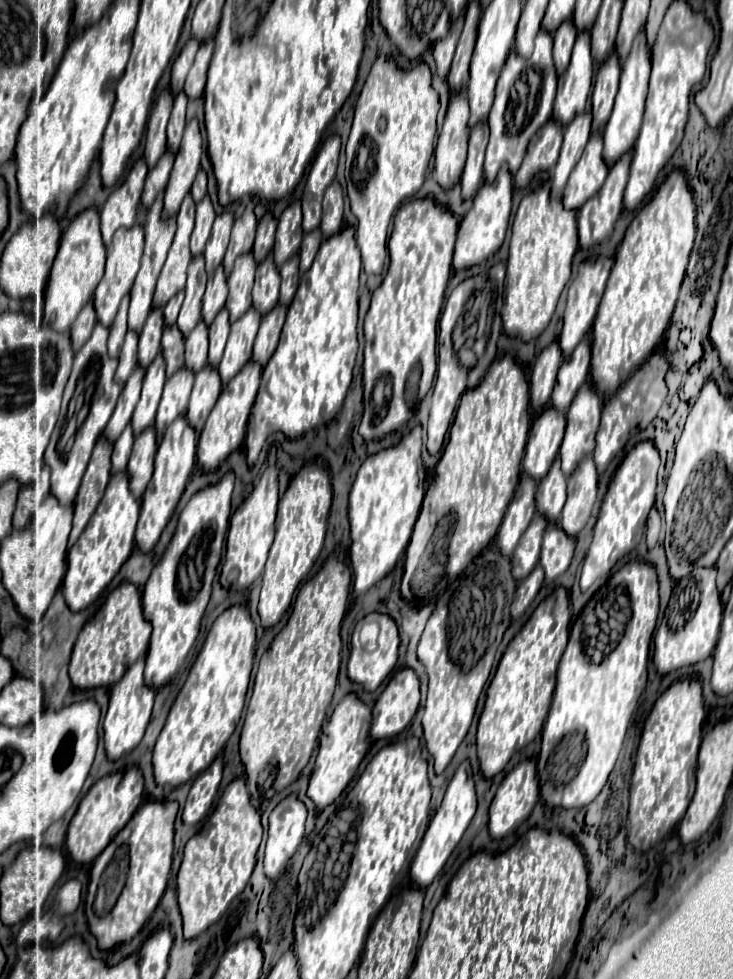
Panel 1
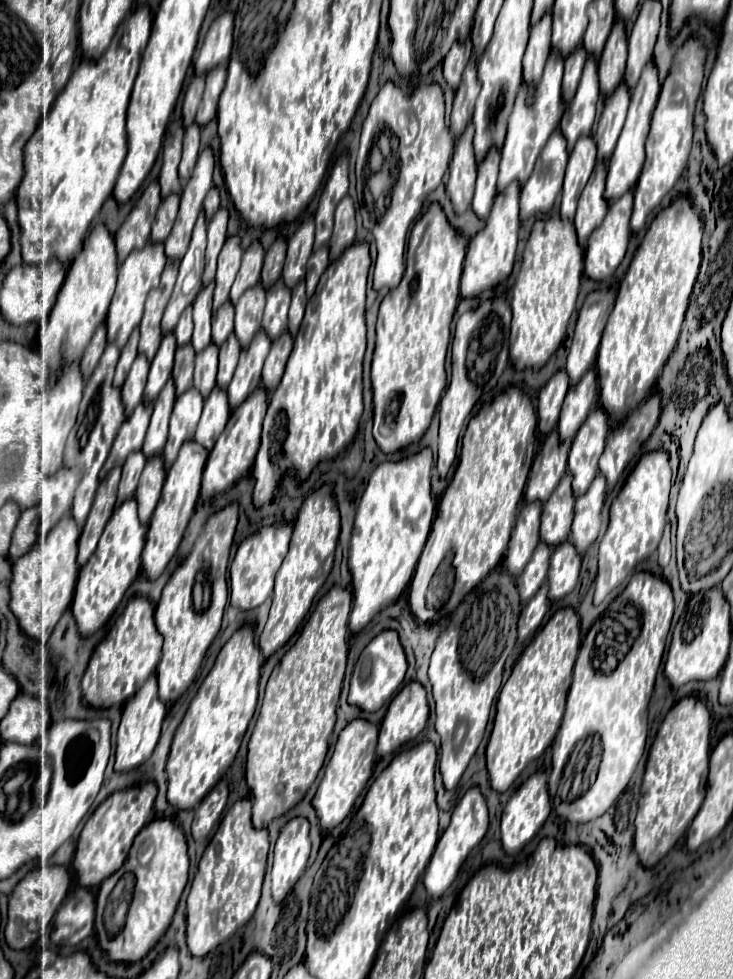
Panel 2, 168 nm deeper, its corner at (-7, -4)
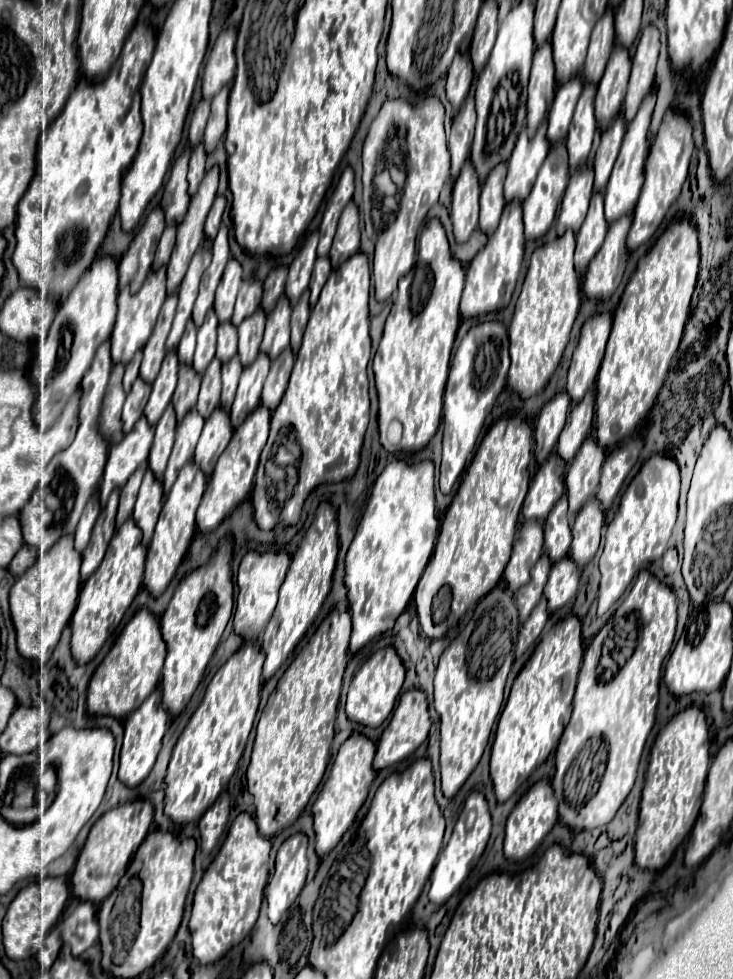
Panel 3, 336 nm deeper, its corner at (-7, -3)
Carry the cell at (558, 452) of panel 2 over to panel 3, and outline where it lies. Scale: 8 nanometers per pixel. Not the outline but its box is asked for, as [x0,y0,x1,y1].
[522,453,564,523]

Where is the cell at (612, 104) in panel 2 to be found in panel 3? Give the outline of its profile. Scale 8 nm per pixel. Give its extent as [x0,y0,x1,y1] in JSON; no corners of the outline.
[594,113,626,191]

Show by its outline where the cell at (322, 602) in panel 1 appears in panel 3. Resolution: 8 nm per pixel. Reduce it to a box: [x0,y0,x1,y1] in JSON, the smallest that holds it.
[246,609,352,839]

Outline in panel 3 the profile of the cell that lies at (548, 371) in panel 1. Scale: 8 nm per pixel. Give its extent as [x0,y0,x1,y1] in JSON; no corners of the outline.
[534,393,570,465]

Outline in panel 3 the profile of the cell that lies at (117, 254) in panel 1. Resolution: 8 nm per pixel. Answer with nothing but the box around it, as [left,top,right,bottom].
[112,267,166,365]

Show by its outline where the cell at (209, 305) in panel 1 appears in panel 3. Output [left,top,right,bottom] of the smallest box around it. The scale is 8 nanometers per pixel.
[216,323,238,363]

